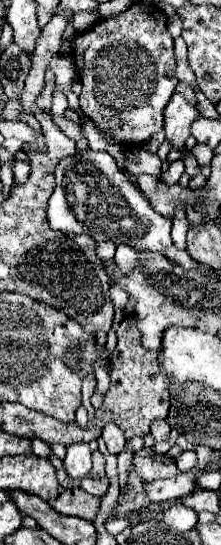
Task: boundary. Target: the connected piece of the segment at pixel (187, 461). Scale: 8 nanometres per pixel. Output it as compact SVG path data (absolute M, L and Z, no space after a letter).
M186 450L186 452L182 452L182 454L178 456L178 460L176 460L176 466L178 466L180 472L188 472L188 470L192 470L192 468L196 466L196 452L194 452L194 450Z

